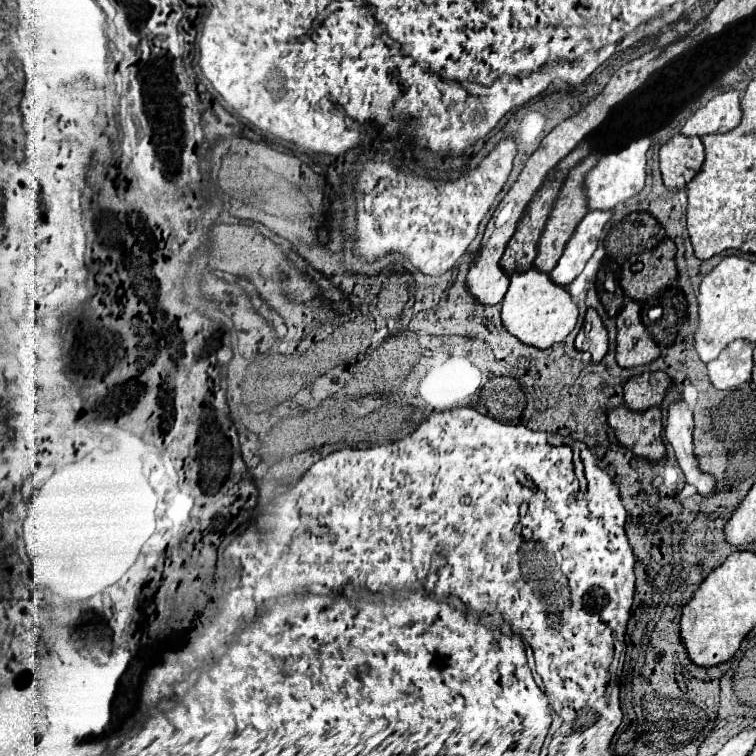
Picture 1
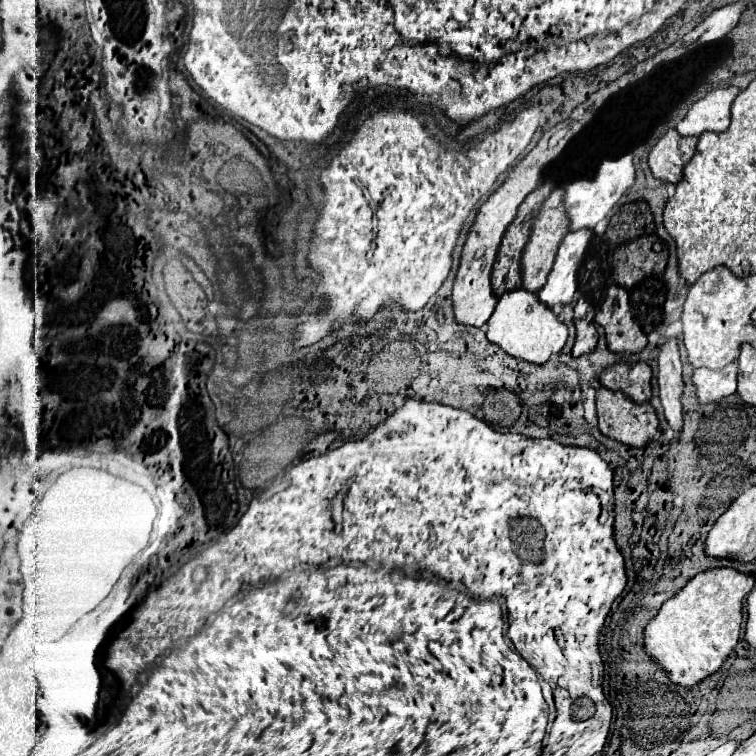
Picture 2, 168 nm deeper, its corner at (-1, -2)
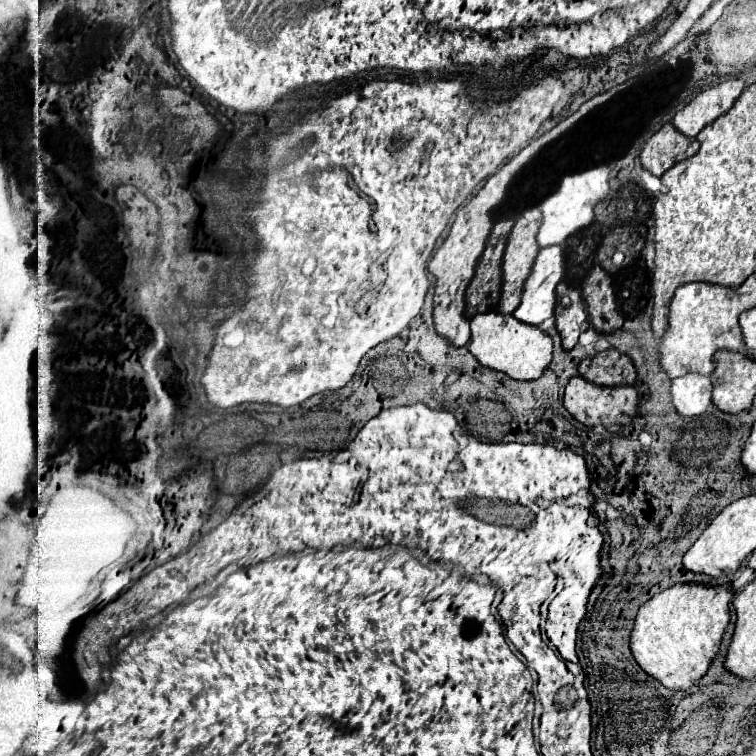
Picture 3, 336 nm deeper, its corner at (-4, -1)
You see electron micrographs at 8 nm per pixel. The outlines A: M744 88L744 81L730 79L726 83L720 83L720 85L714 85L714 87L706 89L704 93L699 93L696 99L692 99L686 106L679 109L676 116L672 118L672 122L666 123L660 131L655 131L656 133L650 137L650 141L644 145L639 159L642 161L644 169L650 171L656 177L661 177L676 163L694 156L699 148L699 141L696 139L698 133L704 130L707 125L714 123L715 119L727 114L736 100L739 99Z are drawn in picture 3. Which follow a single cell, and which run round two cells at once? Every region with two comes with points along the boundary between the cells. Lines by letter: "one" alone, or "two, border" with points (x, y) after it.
A: two, border (672, 122), (678, 130), (695, 138)

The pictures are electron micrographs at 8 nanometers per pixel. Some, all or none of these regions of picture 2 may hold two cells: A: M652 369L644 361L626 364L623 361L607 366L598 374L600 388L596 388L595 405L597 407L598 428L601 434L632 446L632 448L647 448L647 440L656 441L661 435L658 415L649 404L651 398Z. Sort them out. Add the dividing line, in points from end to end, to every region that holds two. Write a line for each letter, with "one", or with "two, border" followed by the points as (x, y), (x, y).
A: two, border (601, 386), (622, 391), (638, 403), (648, 402)

